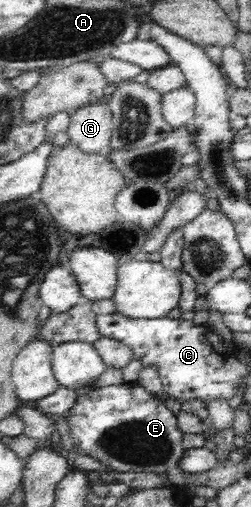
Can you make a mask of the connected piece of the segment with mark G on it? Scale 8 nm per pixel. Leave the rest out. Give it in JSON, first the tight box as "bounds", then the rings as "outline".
{"bounds":[67,100,113,153],"outline":[[[100,100],[77,108],[70,118],[67,133],[70,142],[74,143],[74,146],[77,146],[78,149],[86,151],[86,153],[98,153],[101,148],[108,146],[113,133],[113,120],[112,111],[110,111],[106,100]]]}

